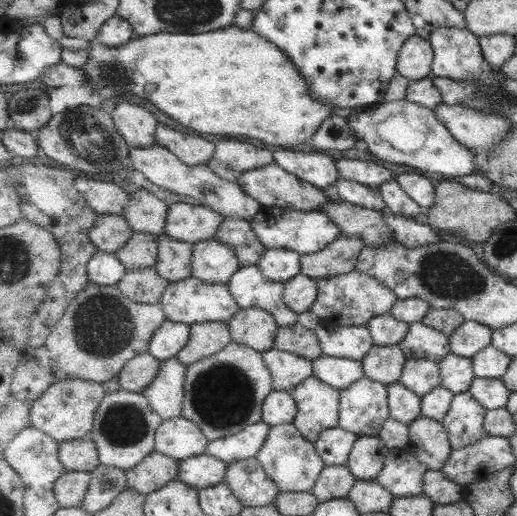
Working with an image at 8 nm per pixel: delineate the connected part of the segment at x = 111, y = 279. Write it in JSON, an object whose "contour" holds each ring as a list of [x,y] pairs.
{"contour":[[[98,251],[88,263],[88,276],[91,283],[116,286],[124,279],[128,269],[114,253]]]}

